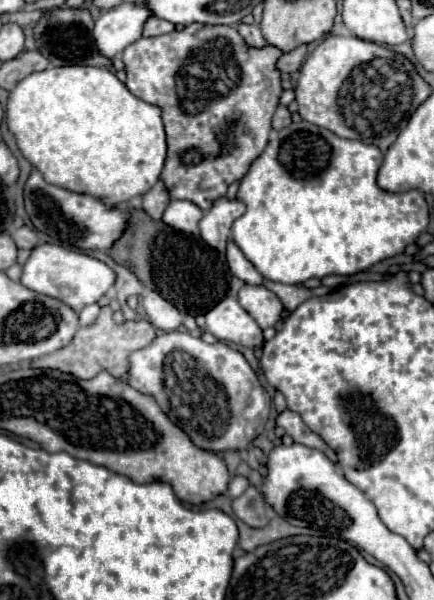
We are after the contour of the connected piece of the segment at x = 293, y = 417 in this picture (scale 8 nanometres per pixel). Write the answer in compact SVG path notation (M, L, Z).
M287 408L287 410L279 412L279 414L277 414L277 426L283 426L285 432L287 432L295 442L299 442L299 444L303 444L303 446L317 448L317 450L325 452L333 462L337 462L335 452L333 452L331 448L327 448L327 444L325 444L315 432L311 432L311 430L305 426L305 422L301 420L301 416L295 414L293 410Z

